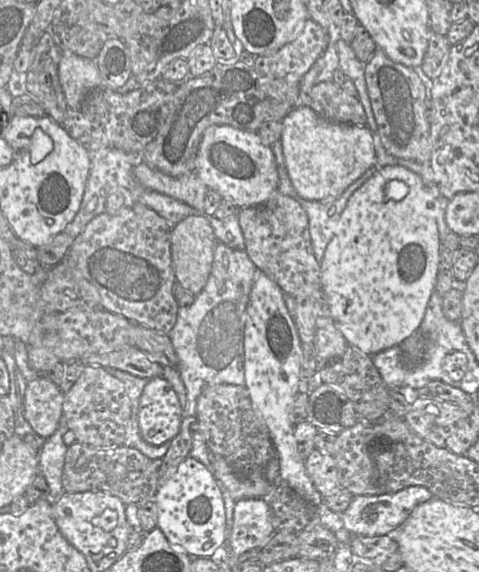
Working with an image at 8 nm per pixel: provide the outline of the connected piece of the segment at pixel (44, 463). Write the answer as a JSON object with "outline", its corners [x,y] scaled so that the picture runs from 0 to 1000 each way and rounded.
{"outline":[[[129,726],[121,750],[94,769],[79,804],[79,827],[96,839],[100,869],[106,874],[121,871],[132,860],[129,829],[140,780],[132,760],[144,752],[136,729]]]}

